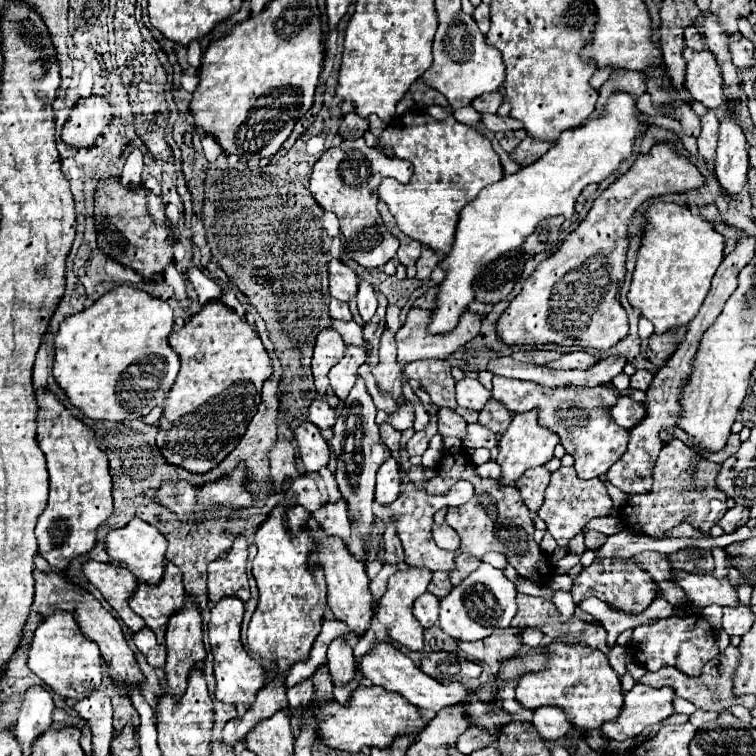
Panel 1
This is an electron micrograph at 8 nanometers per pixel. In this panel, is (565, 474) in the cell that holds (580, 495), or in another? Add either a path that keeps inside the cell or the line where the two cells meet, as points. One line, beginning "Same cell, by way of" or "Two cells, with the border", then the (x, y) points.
Same cell, by way of (576, 484)

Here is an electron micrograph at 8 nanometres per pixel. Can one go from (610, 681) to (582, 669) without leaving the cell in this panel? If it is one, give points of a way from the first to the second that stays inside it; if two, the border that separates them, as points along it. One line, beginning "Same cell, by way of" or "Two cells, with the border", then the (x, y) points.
Same cell, by way of (598, 672)

